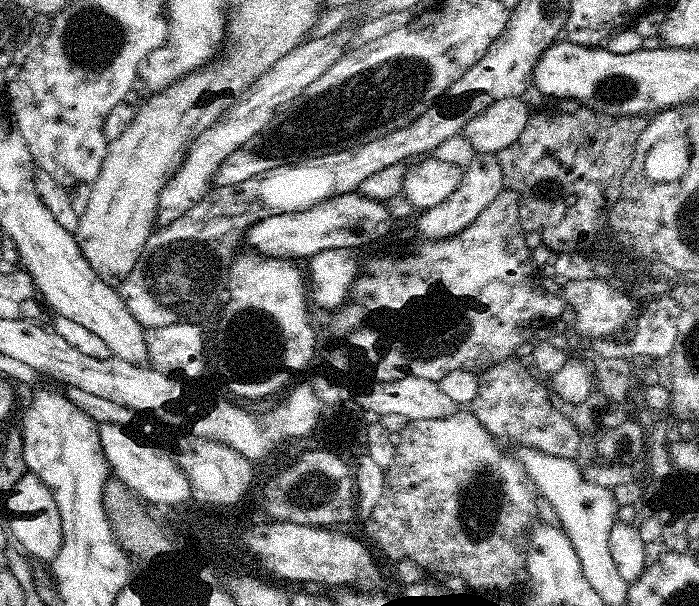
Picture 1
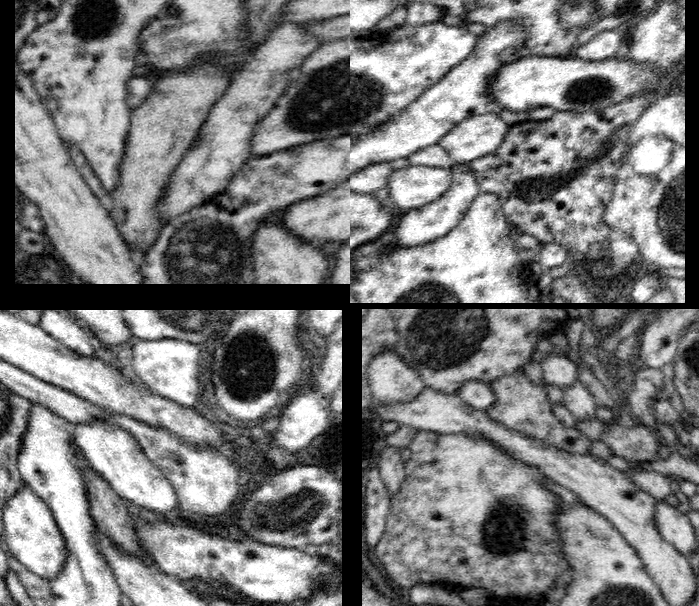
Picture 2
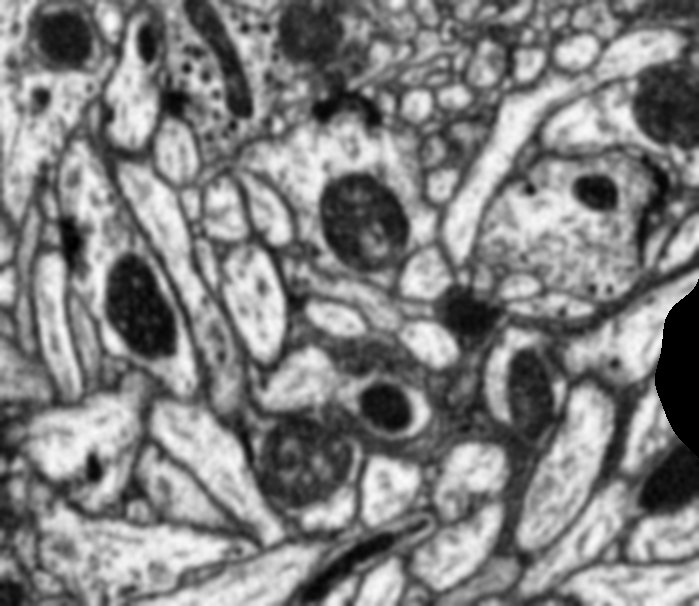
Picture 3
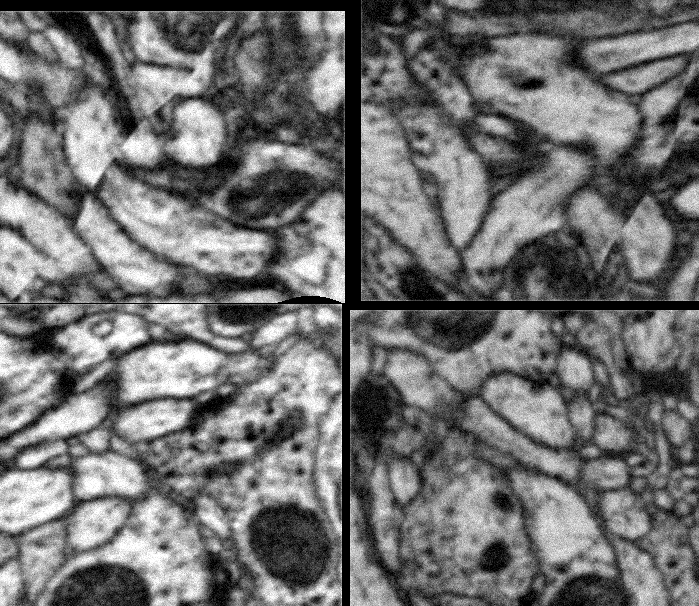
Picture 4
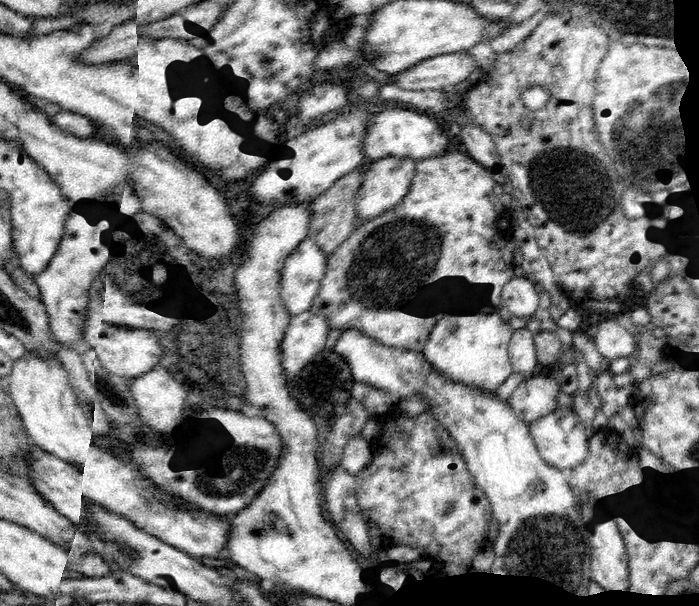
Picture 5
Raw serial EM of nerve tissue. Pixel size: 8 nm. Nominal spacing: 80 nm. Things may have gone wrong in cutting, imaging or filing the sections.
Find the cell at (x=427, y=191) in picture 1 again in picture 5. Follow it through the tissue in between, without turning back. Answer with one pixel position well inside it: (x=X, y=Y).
(x=402, y=132)

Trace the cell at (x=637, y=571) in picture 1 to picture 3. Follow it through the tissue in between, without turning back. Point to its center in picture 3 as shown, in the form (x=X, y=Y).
(x=579, y=52)

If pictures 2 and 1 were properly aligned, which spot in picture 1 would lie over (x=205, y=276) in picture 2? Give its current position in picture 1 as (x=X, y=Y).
(x=184, y=290)

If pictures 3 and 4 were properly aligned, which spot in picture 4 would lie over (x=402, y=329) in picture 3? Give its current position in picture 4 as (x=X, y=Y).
(x=334, y=62)

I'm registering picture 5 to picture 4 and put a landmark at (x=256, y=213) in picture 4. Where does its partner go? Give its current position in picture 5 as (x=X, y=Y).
(x=227, y=491)

